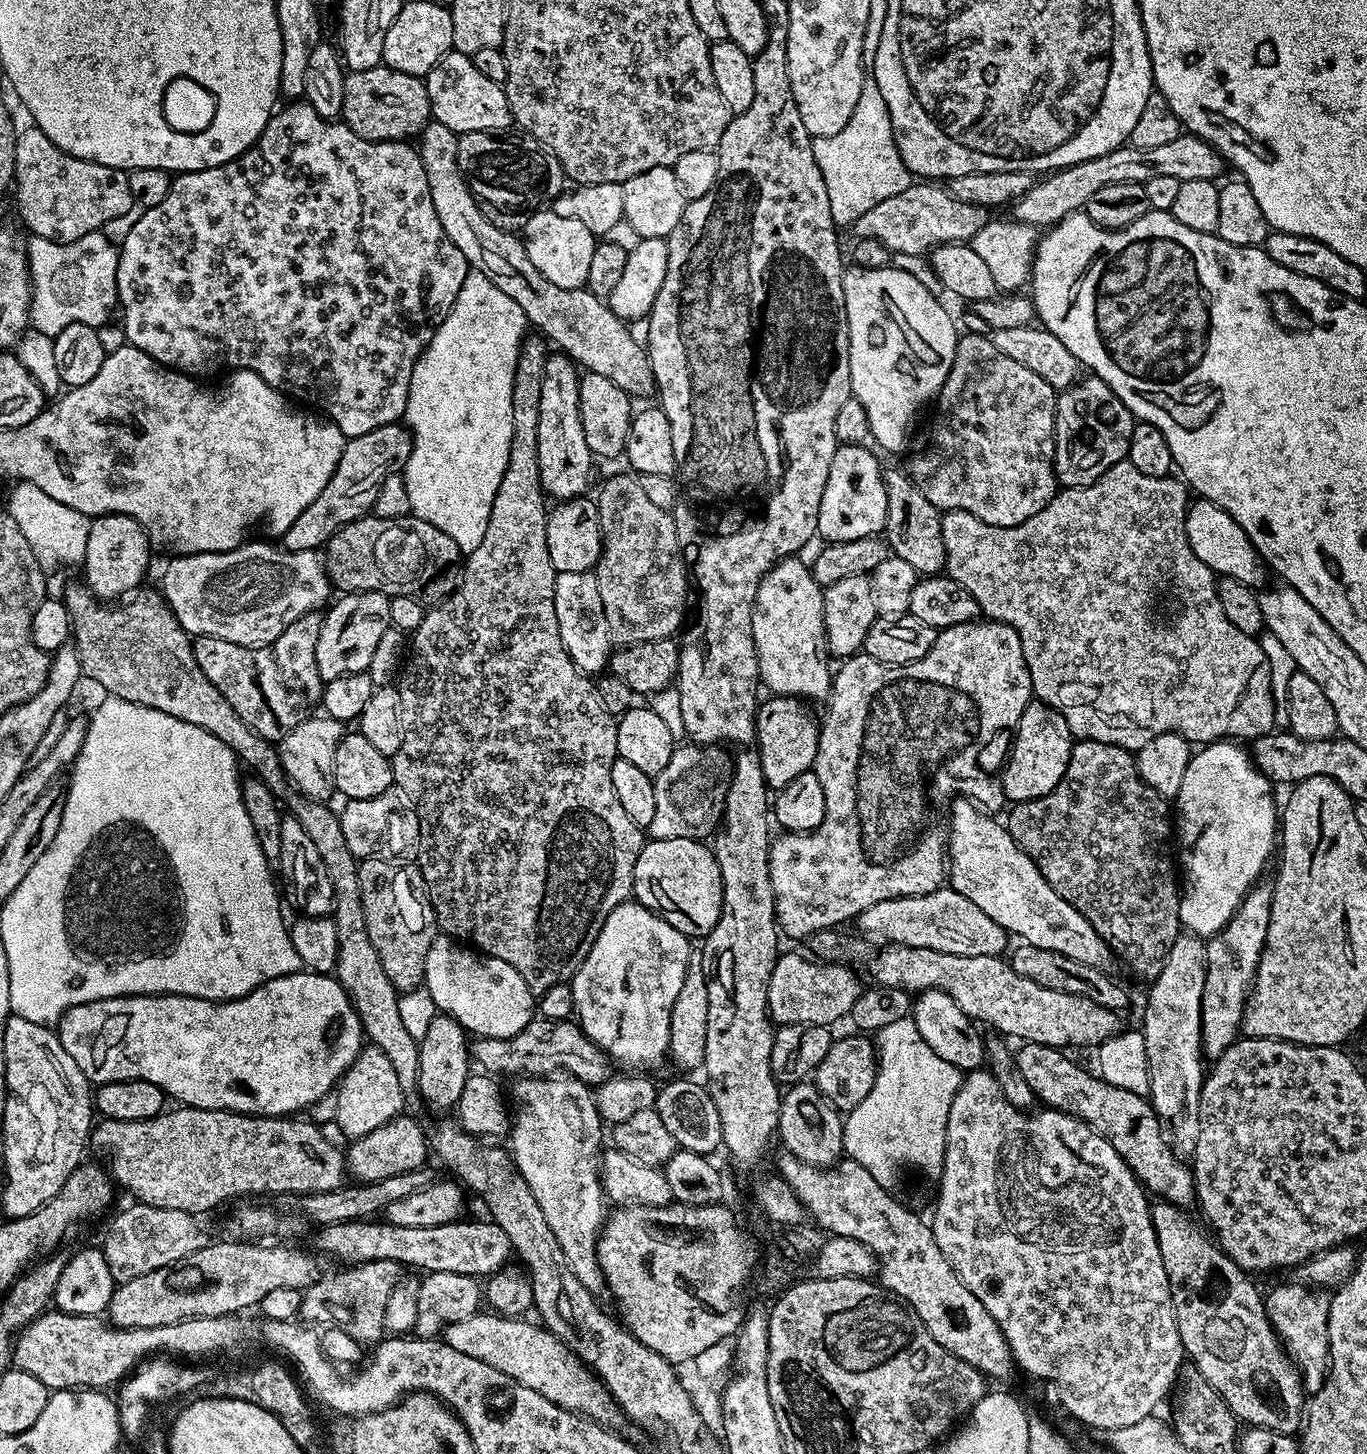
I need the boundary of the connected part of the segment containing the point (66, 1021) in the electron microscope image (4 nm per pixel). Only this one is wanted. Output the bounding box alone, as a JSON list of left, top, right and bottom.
[58,970,366,1118]

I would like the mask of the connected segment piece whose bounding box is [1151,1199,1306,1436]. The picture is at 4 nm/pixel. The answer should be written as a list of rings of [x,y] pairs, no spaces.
[[[1157,1199],[1151,1209],[1158,1250],[1162,1254],[1162,1266],[1166,1266],[1166,1278],[1170,1282],[1178,1334],[1191,1367],[1200,1371],[1204,1381],[1224,1399],[1226,1406],[1230,1406],[1237,1421],[1287,1436],[1299,1433],[1306,1412],[1306,1385],[1299,1368],[1268,1320],[1262,1292],[1248,1281],[1251,1280],[1249,1273],[1236,1265],[1220,1249],[1215,1239],[1188,1217],[1189,1213],[1185,1209],[1161,1199]]]

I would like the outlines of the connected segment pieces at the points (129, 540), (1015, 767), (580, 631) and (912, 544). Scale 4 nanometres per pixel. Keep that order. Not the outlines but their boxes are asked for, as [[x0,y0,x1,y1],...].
[[82,514,154,601],[1002,702,1074,801],[554,572,610,674],[883,468,946,577]]

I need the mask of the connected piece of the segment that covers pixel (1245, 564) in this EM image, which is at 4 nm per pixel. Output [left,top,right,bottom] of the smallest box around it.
[1184,498,1266,590]

